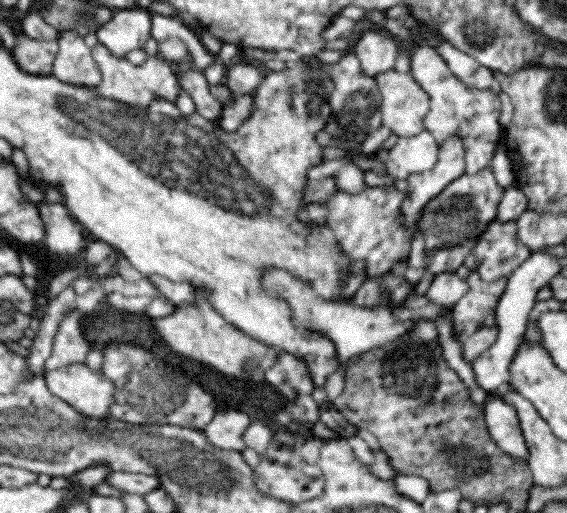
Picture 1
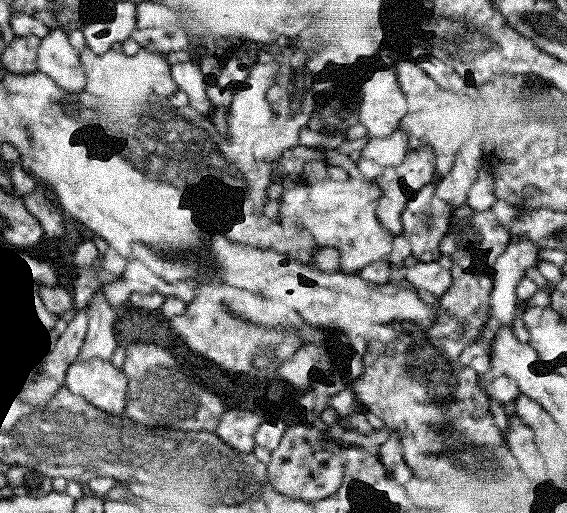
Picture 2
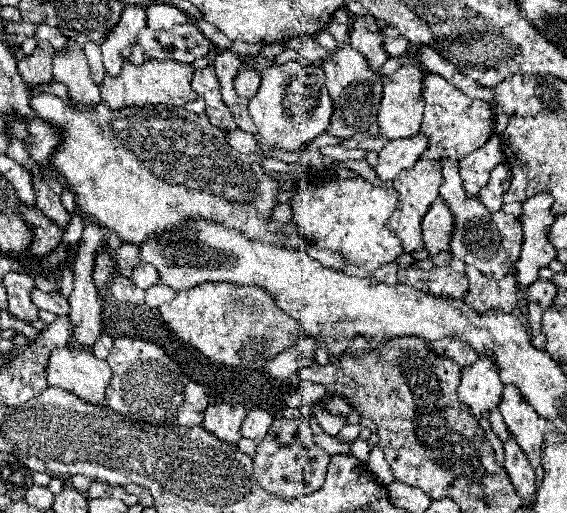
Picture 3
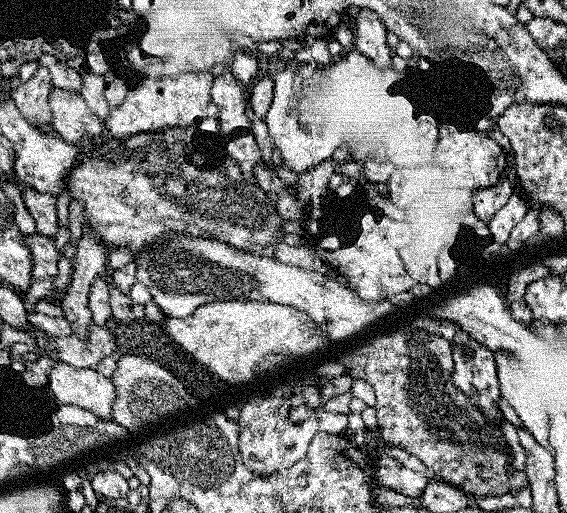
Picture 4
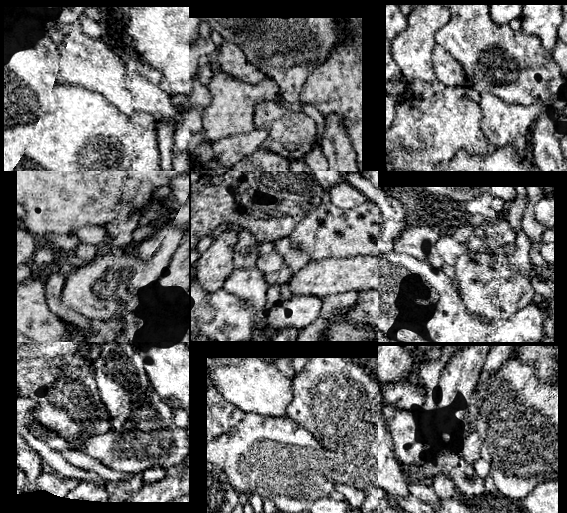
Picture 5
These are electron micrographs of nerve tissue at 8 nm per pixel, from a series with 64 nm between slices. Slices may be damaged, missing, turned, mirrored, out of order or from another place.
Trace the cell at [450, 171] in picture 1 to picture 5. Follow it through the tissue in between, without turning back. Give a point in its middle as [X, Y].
[413, 51]

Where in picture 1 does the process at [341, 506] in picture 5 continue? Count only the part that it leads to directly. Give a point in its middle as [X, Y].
[107, 512]

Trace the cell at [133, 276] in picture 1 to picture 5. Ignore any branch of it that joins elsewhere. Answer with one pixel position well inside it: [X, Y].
[471, 443]

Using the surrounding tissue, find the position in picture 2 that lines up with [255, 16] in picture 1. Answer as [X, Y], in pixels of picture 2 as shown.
[248, 7]

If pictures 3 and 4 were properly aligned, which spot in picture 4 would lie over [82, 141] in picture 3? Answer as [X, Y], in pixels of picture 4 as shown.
[82, 163]

